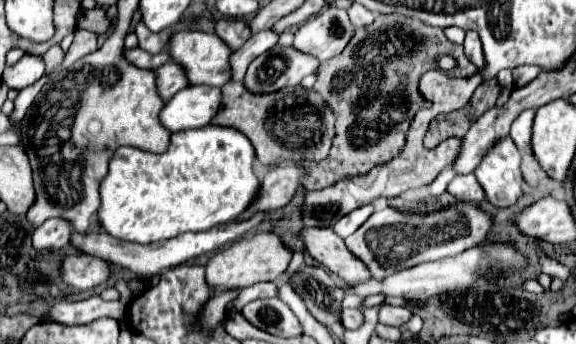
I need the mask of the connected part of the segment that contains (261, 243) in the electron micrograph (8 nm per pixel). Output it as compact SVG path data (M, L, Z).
M256 233L246 235L232 243L230 247L218 251L206 265L206 281L214 289L244 289L260 281L278 281L278 277L288 269L292 259L292 249L276 233Z

